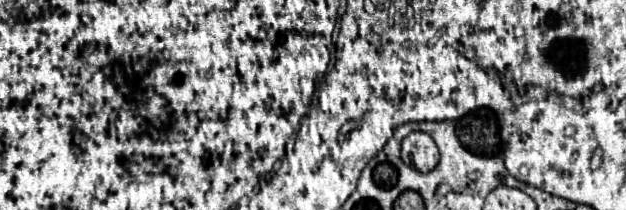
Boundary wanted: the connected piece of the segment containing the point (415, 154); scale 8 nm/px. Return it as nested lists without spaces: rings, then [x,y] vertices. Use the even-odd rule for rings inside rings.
[[[414,131],[402,141],[402,161],[420,173],[430,173],[440,161],[440,151],[428,133]]]

